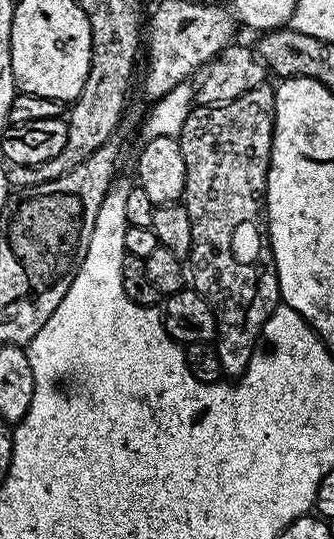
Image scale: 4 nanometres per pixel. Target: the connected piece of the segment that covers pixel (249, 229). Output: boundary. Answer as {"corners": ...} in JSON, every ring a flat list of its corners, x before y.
{"corners":[[264,85,257,89,249,89,249,93,241,93,237,101,229,101,220,107,196,106,187,114,187,120,179,130,177,136,181,157,185,161,185,189,183,190,182,206,189,213,189,221,193,229,193,241,191,242,191,254,189,256,189,279,193,282,194,290,205,297,205,301,213,309,215,318,215,337,213,346,217,357,221,361,223,375,227,377,242,376,244,369,249,365,252,355,257,350,257,344,261,338,261,332,265,321,280,306,279,278,275,268,275,258,271,252,271,241,265,230,265,192,267,189,267,170,271,160,271,142,273,141,273,129,275,128,275,87]]}

